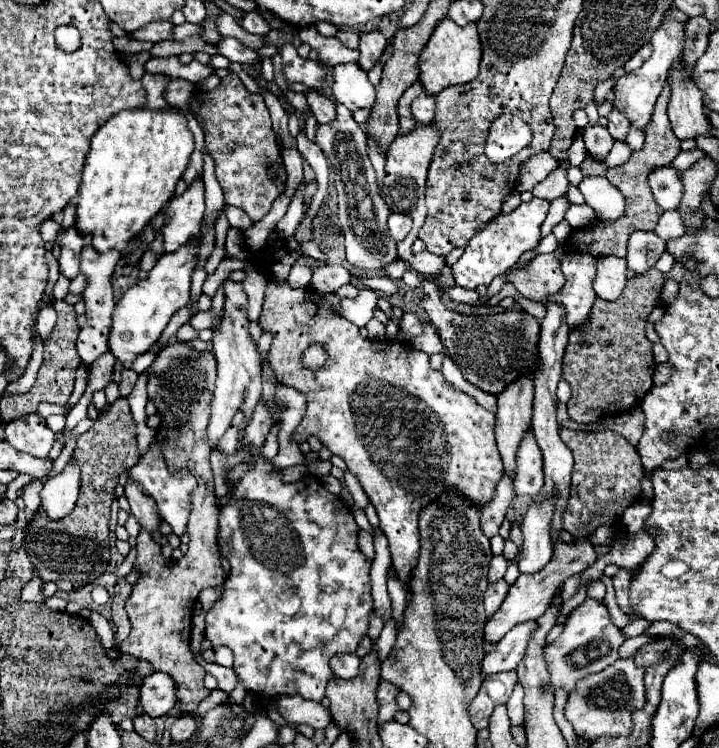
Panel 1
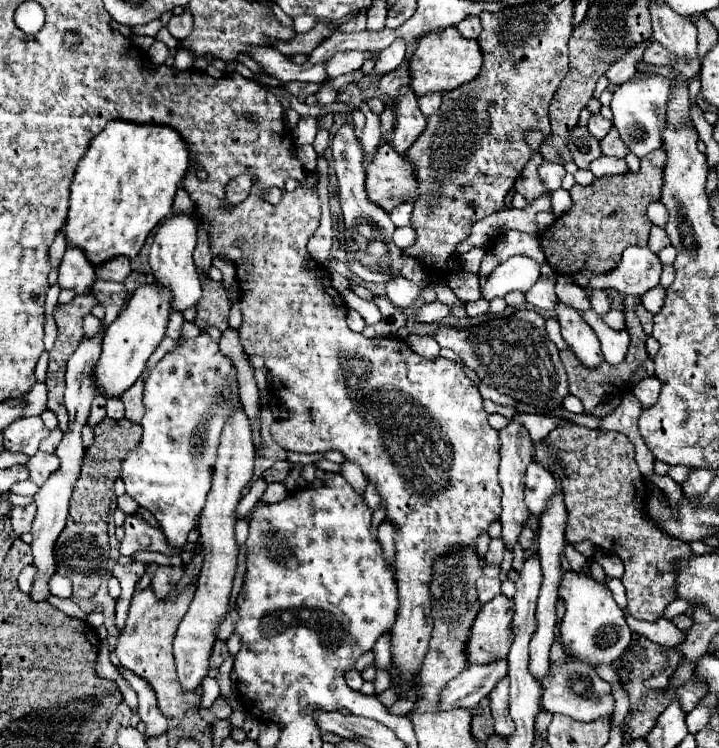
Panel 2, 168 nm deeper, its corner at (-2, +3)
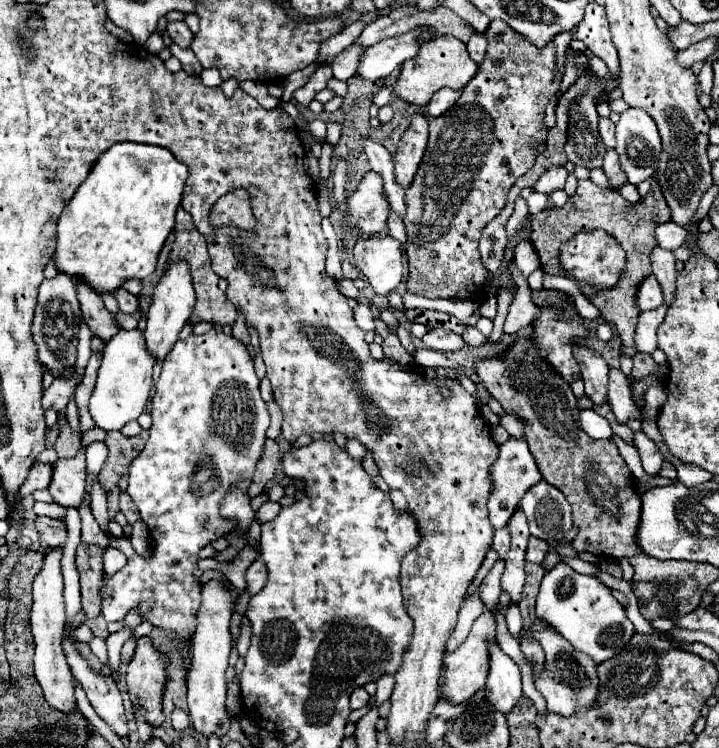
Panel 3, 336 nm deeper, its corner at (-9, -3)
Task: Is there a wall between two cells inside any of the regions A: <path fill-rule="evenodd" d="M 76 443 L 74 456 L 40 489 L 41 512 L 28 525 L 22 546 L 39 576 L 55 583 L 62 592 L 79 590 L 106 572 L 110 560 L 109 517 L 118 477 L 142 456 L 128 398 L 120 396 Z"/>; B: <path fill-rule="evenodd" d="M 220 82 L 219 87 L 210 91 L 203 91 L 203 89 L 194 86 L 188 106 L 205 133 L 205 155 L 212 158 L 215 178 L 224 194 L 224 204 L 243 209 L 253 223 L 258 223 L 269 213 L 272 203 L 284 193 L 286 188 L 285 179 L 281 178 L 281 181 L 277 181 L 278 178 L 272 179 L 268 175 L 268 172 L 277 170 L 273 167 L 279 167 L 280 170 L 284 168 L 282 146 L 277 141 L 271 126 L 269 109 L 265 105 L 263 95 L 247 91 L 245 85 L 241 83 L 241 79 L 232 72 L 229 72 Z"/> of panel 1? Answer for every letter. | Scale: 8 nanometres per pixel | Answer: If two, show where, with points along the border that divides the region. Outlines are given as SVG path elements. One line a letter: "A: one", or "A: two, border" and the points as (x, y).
A: two, border (73, 457), (80, 472), (78, 495), (72, 510), (58, 520), (50, 520), (41, 512)
B: one

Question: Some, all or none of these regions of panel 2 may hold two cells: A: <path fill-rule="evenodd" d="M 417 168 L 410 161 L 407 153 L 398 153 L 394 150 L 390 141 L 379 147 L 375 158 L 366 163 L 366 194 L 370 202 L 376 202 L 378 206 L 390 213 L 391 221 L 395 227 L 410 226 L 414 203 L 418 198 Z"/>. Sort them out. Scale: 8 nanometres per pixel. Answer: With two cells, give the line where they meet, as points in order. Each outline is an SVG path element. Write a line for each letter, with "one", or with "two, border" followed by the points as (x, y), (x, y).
A: two, border (413, 204), (401, 202), (389, 212)

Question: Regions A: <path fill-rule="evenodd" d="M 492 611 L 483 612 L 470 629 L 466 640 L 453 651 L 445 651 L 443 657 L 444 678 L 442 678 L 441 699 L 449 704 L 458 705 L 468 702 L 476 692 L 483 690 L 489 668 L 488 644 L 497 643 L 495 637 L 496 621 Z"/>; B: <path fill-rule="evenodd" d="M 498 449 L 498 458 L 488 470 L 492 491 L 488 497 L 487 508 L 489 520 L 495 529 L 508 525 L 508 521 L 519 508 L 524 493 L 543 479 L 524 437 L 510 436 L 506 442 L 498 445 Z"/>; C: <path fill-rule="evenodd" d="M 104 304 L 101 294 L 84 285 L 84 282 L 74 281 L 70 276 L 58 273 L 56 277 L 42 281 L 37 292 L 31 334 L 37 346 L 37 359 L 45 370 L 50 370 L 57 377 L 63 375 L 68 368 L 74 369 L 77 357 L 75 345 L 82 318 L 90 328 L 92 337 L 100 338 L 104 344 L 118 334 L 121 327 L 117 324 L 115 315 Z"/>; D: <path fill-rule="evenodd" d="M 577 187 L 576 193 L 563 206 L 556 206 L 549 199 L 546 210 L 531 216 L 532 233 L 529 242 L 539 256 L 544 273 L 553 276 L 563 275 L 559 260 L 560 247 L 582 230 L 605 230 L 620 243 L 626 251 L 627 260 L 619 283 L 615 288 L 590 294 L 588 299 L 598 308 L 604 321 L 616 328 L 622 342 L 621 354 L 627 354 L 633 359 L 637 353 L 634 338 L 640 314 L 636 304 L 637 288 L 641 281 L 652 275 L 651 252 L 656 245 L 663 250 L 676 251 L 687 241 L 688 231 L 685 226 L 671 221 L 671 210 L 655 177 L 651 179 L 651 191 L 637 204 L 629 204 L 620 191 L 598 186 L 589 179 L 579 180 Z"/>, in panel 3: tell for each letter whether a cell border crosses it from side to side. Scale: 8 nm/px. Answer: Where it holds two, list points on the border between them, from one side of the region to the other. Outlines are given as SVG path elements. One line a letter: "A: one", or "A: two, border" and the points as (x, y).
A: one
B: one
C: two, border (77, 281), (76, 297), (79, 301), (83, 317)
D: two, border (670, 221), (665, 221), (655, 227), (654, 236), (657, 244)

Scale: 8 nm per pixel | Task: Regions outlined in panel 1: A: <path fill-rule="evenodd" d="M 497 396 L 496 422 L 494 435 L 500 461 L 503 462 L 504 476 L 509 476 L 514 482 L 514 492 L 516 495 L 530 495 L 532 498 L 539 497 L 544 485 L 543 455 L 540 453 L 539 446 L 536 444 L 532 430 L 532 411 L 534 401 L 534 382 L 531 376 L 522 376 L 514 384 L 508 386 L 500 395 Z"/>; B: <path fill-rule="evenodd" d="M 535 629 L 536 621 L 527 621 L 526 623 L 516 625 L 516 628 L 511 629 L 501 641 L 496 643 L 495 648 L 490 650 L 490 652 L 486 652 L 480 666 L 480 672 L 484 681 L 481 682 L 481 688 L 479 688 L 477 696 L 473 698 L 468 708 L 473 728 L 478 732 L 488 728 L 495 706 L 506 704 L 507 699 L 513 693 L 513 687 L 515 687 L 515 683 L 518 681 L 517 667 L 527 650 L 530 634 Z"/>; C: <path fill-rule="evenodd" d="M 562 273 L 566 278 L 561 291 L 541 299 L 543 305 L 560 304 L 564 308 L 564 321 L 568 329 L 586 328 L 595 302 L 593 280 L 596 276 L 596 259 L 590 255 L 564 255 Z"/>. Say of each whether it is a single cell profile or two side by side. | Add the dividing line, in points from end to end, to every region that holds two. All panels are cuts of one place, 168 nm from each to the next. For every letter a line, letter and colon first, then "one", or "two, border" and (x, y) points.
A: two, border (530, 431), (523, 437), (518, 446), (513, 478)
B: two, border (515, 670), (495, 672), (484, 679)
C: one

